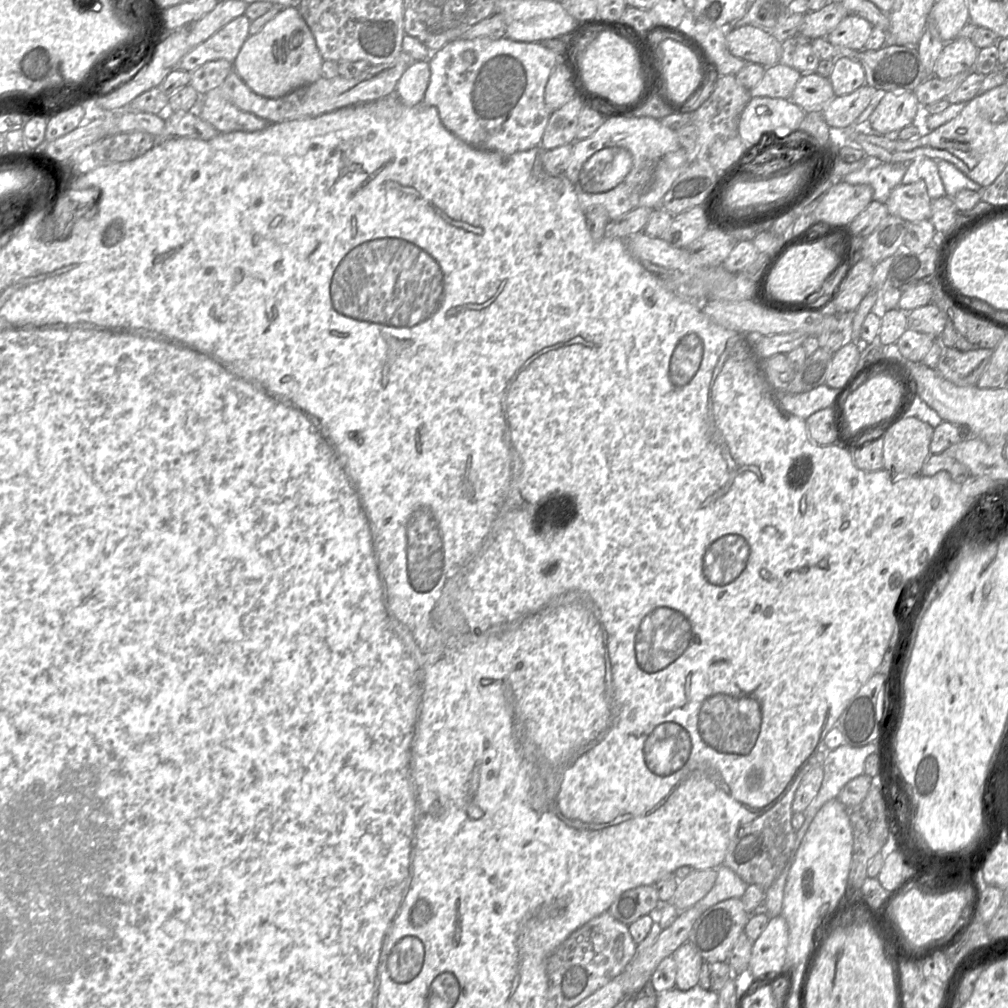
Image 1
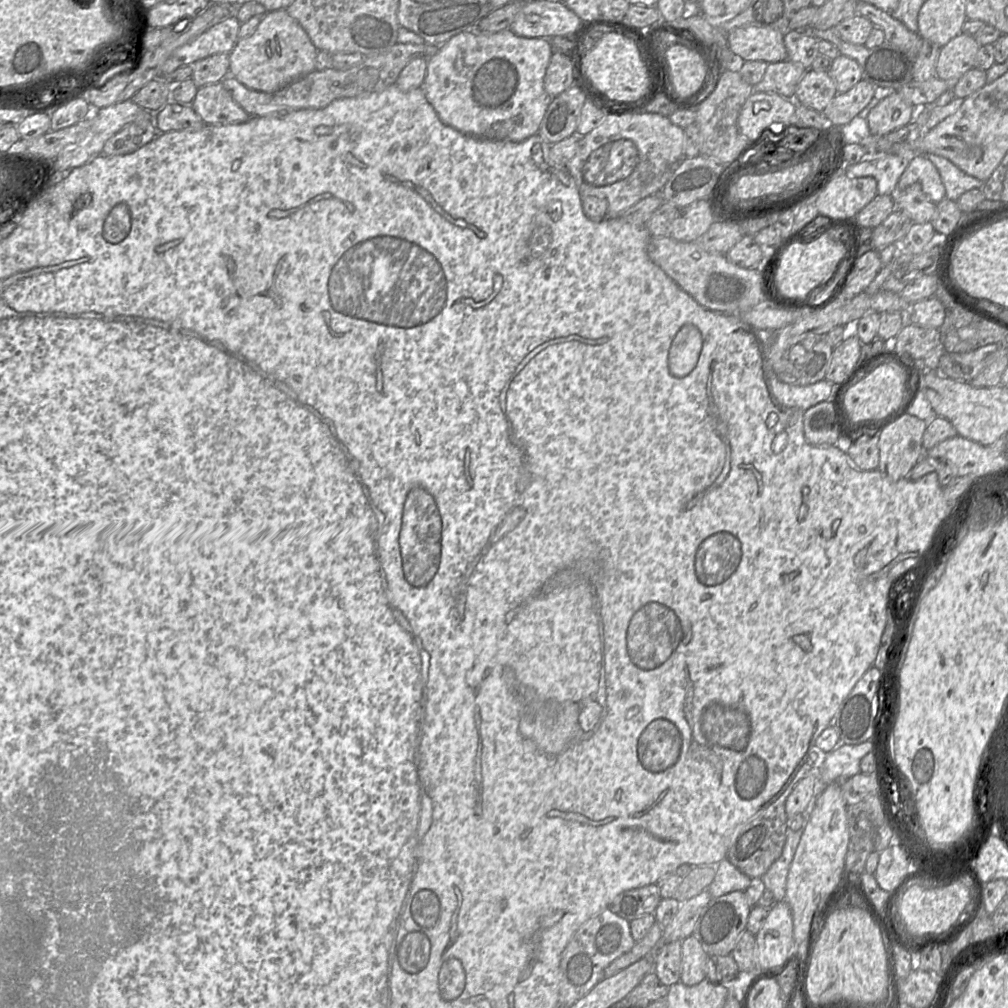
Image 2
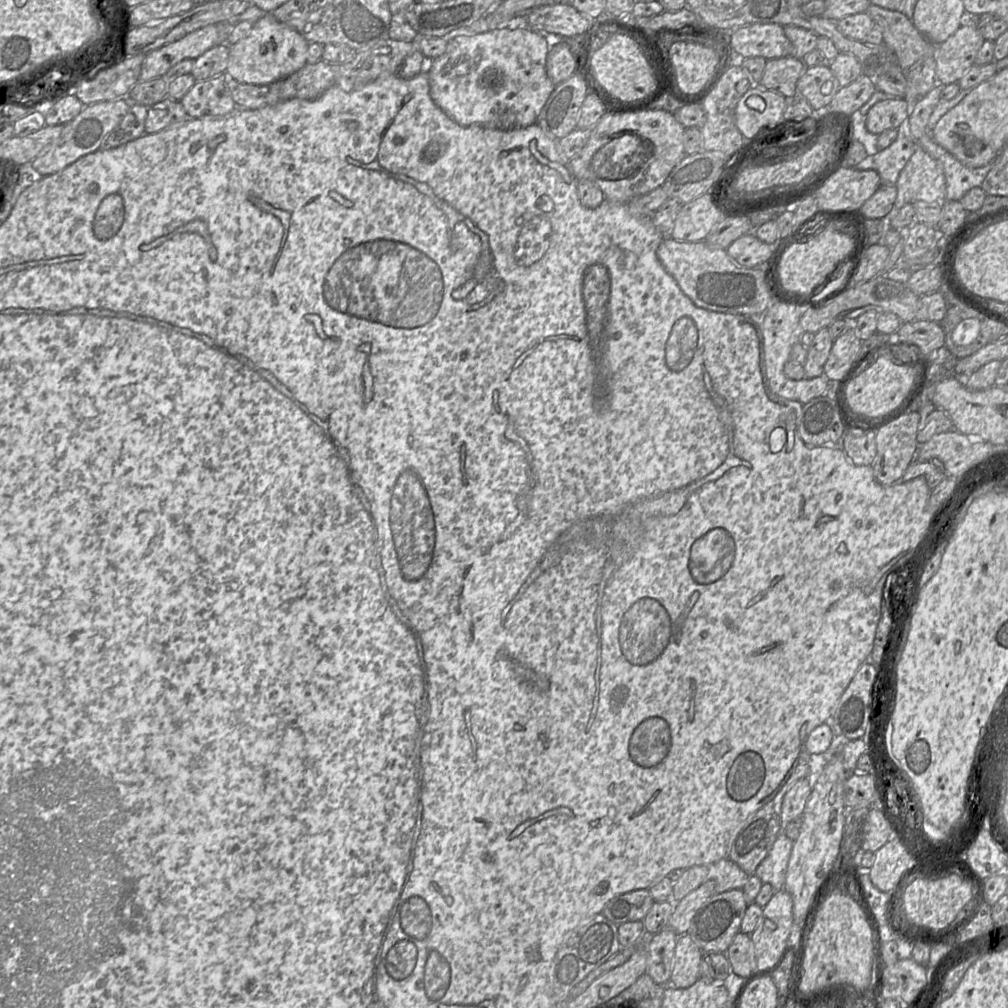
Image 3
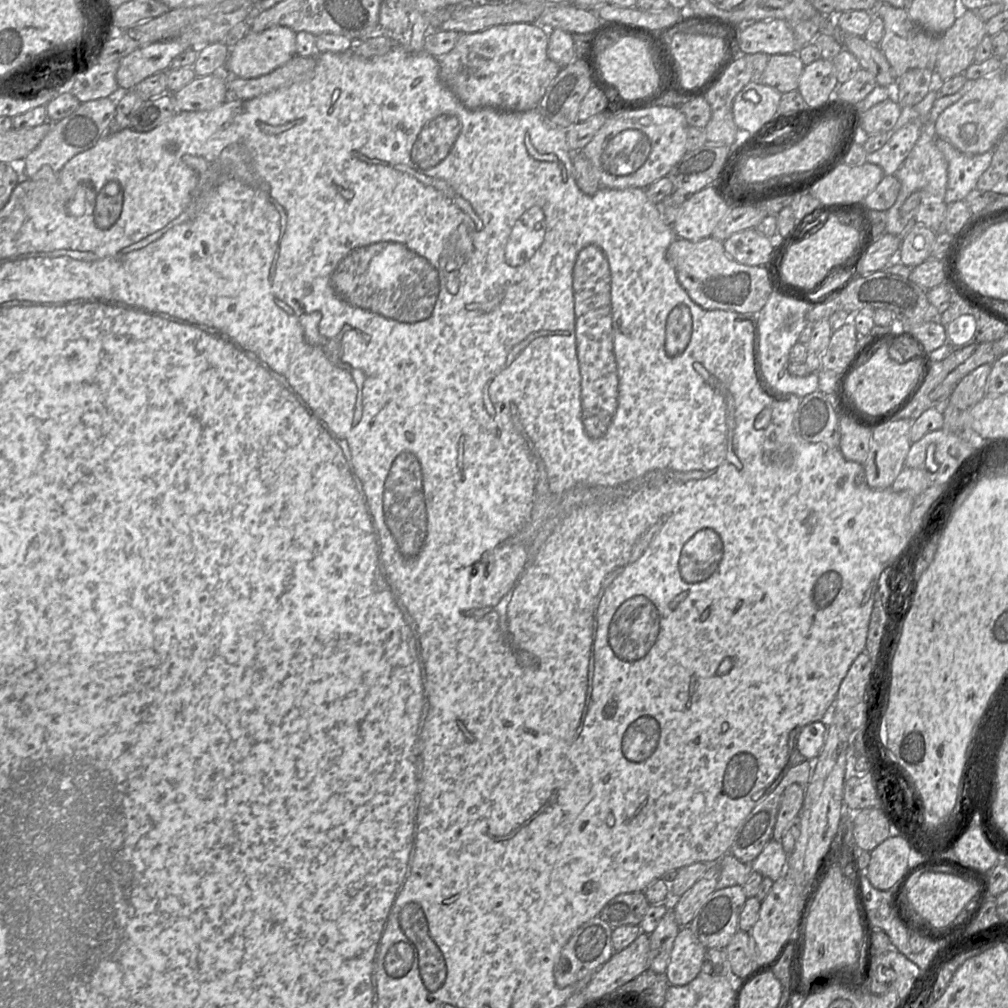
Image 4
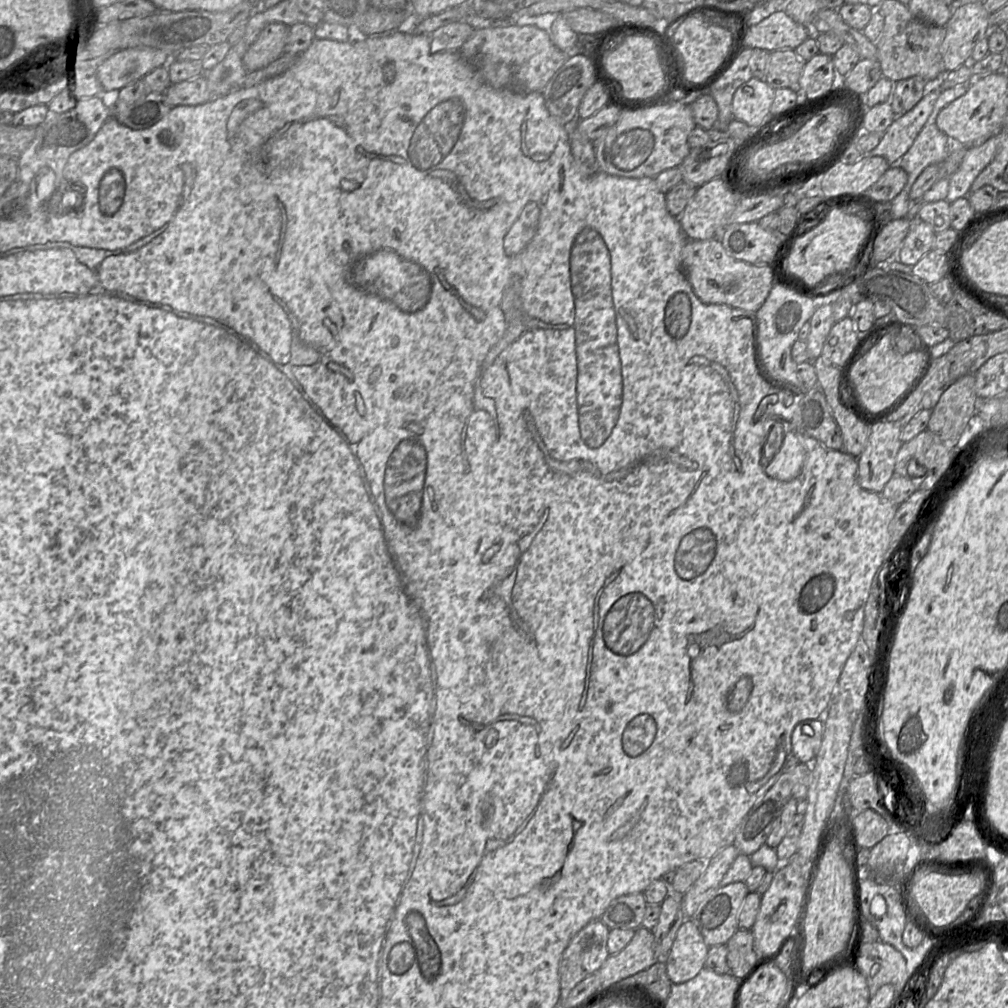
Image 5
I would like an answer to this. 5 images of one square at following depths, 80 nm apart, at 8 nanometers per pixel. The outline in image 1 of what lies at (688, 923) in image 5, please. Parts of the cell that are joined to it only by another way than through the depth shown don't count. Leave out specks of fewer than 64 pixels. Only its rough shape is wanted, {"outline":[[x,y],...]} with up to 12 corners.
{"outline":[[687,941],[671,955],[676,963],[676,987],[699,984],[704,963]]}

